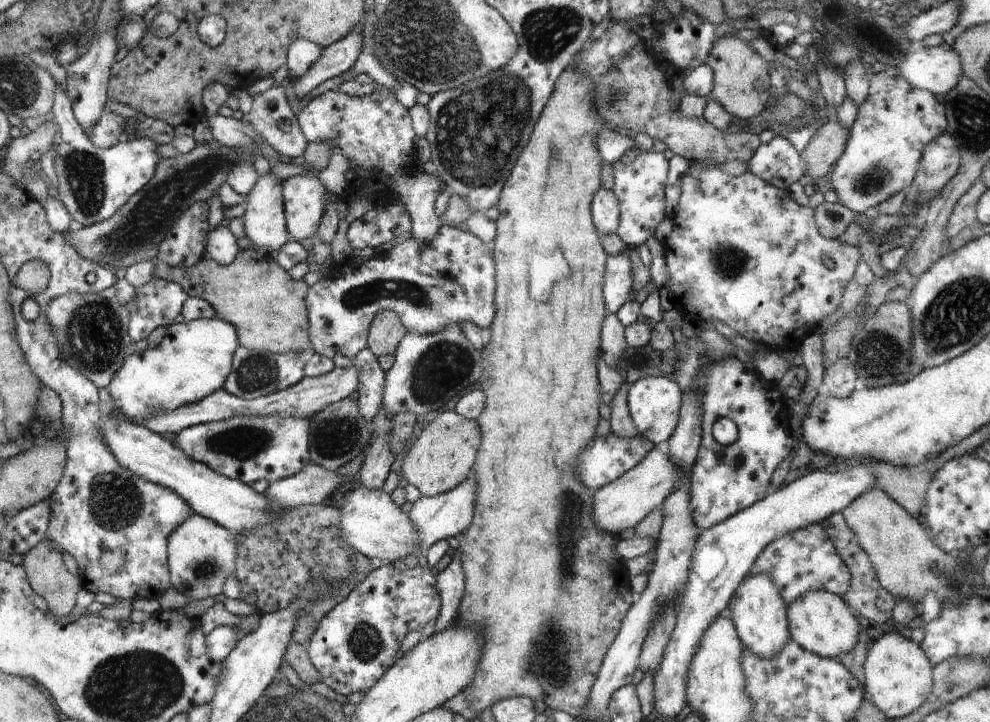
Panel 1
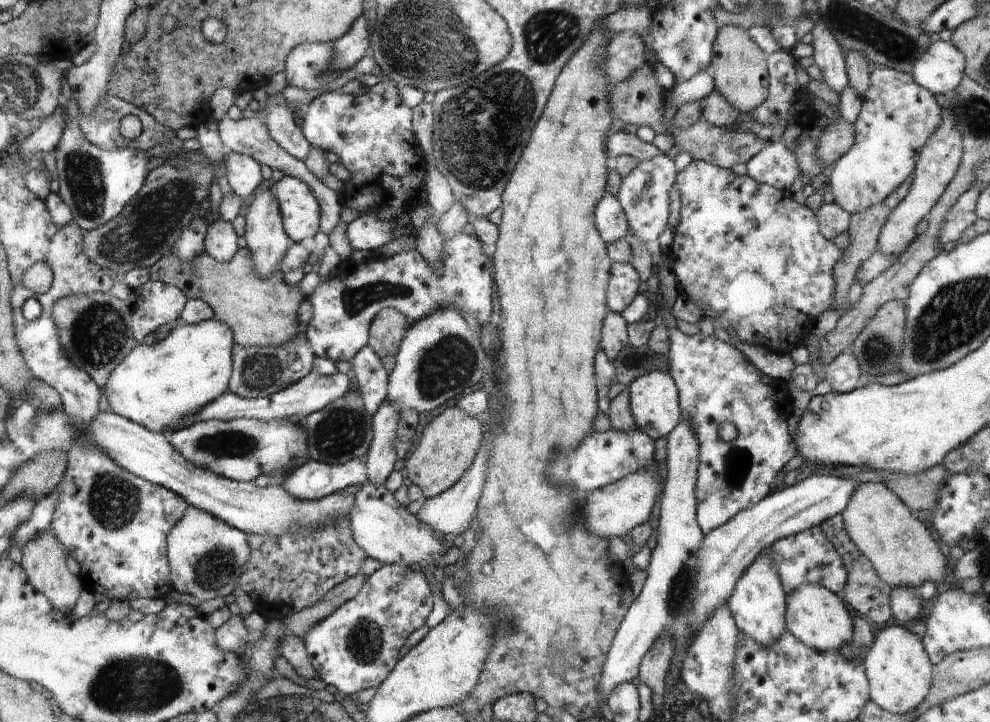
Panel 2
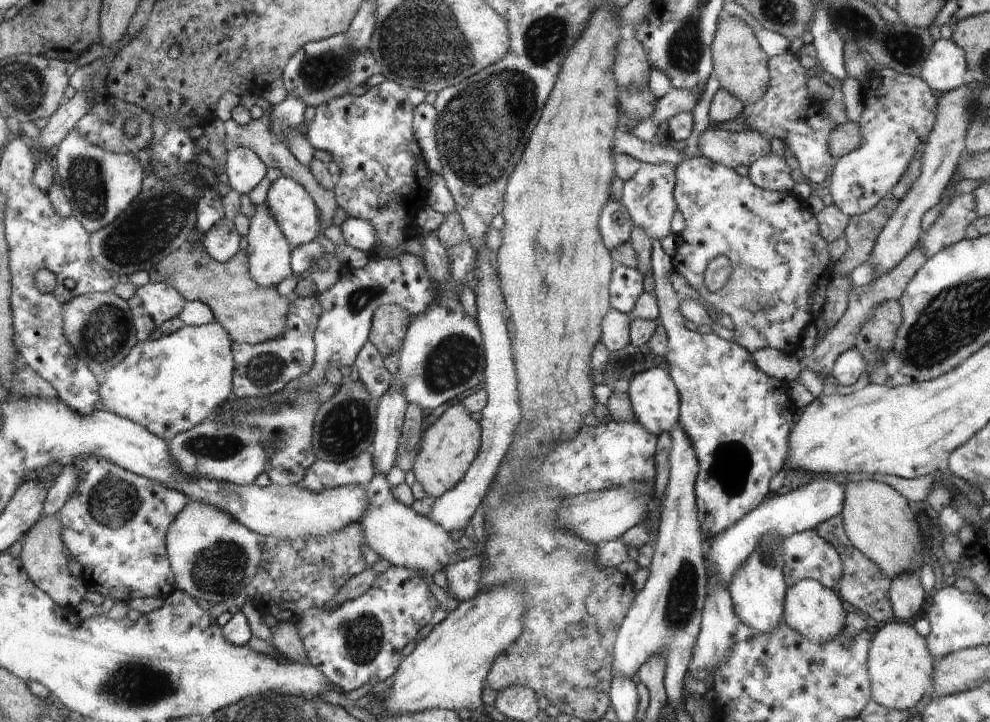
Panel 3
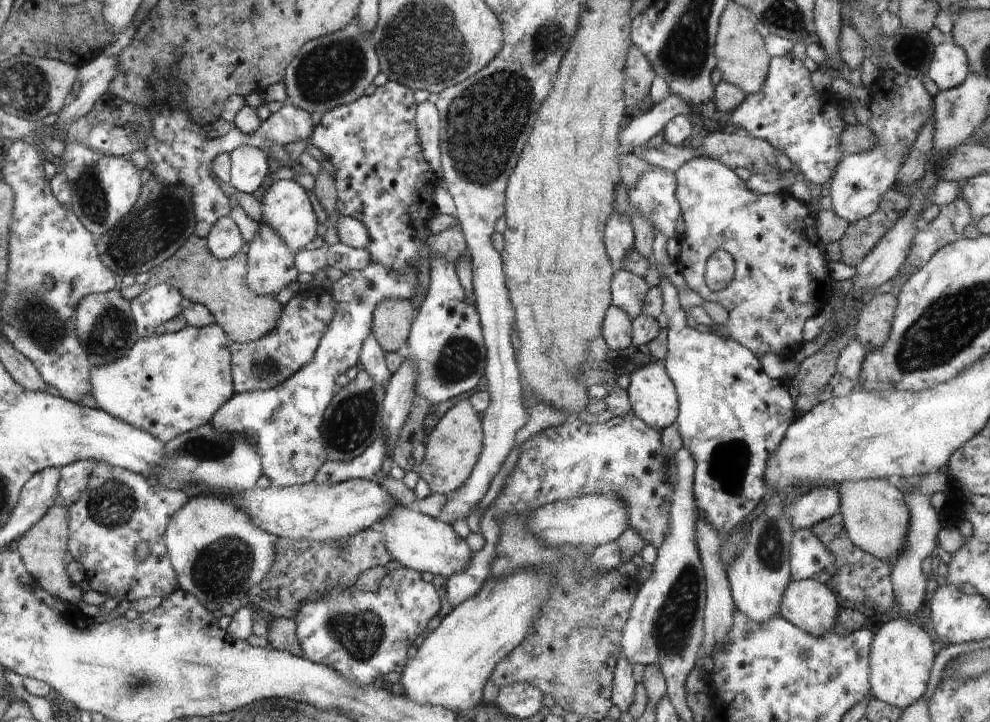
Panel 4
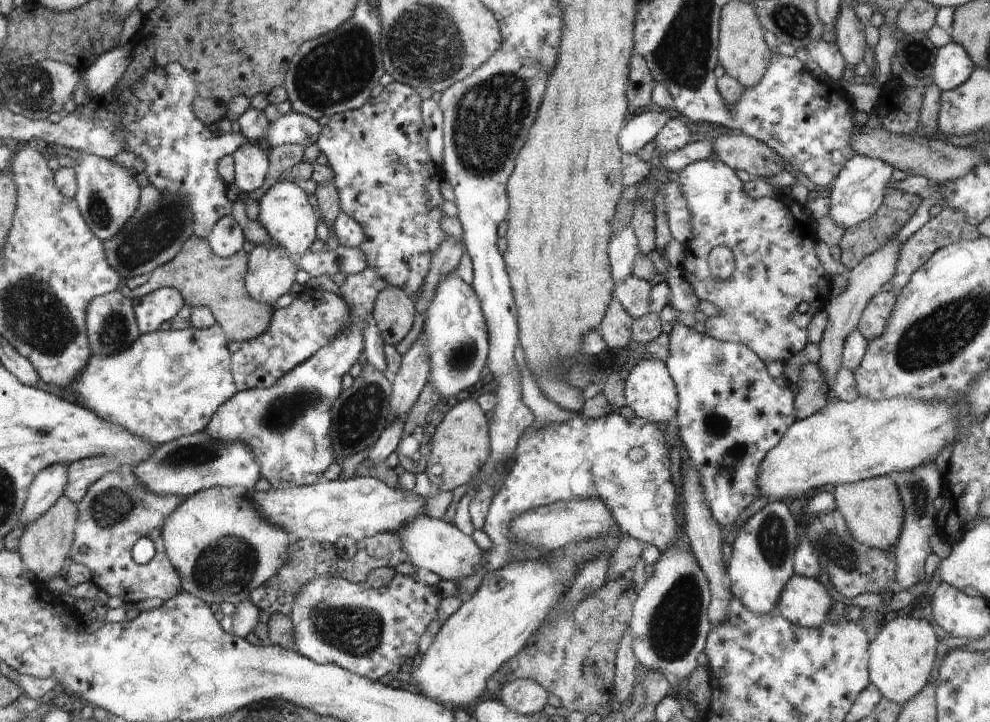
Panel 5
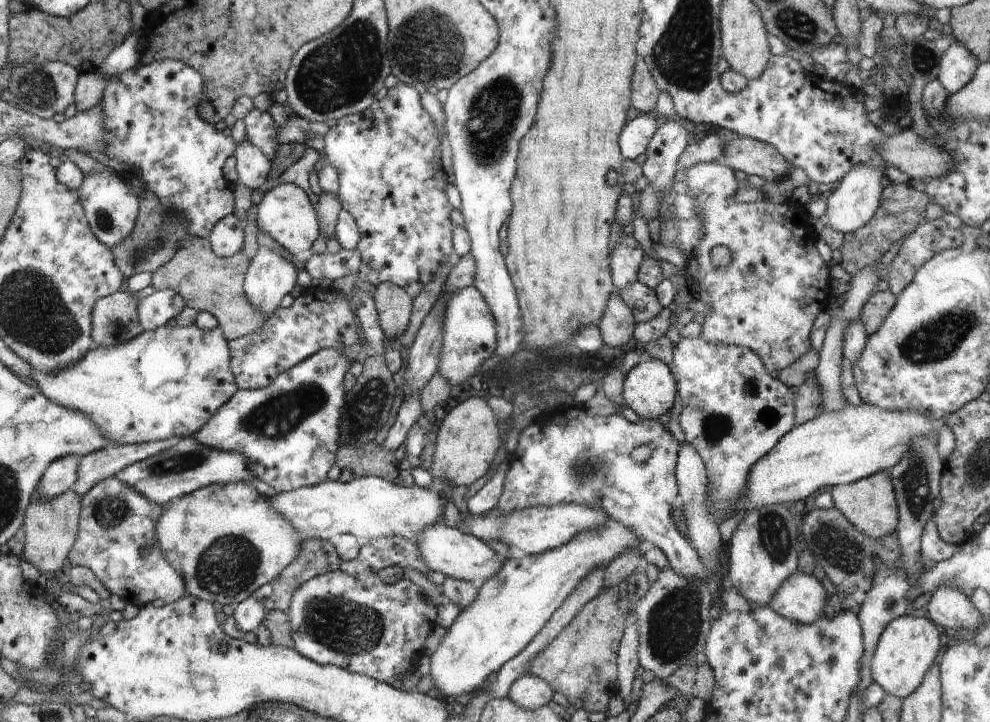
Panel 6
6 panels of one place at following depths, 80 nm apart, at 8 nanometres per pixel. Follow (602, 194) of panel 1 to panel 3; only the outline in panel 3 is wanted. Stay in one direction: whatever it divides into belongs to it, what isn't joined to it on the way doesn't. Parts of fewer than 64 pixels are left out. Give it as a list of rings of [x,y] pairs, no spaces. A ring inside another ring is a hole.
[[[610,200],[599,218],[599,229],[606,248],[614,251],[620,245],[630,242],[633,227],[626,207],[621,202]]]

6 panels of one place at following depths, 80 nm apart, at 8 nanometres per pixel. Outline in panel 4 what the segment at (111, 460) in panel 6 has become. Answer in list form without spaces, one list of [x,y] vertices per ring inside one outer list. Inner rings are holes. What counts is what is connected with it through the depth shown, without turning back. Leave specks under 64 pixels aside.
[[[92,459],[76,461],[62,467],[54,505],[66,507],[80,499],[88,486],[94,468],[95,461]]]

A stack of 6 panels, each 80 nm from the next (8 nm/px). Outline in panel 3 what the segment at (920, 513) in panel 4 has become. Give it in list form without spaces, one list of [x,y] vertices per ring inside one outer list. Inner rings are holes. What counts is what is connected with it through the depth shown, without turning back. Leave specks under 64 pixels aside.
[[[920,571],[896,575],[891,580],[889,588],[894,618],[911,620],[912,616],[922,608],[925,593],[922,583],[920,583]]]

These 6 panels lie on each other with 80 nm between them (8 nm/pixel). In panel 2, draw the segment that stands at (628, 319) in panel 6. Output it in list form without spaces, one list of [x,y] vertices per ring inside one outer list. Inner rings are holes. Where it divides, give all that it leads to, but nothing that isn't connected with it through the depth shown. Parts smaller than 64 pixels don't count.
[[[609,311],[603,320],[599,346],[611,361],[622,348],[629,344],[627,326],[624,317],[617,312]]]

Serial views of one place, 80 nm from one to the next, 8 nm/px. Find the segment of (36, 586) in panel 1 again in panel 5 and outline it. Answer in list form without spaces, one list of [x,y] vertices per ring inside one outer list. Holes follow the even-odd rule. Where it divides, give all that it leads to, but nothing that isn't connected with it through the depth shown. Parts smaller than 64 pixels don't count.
[[[62,495],[43,515],[27,522],[21,537],[19,552],[26,569],[46,583],[64,573],[67,558],[75,542],[75,526],[79,518],[78,504]]]

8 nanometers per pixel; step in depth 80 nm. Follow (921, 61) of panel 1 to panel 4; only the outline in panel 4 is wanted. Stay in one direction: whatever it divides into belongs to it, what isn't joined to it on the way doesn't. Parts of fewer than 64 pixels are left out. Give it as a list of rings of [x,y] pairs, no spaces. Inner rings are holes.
[[[948,38],[935,47],[927,74],[941,91],[959,87],[970,74],[965,50]]]

